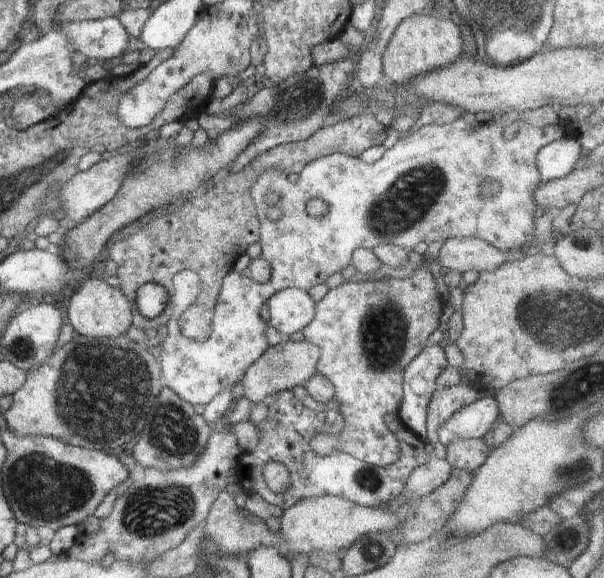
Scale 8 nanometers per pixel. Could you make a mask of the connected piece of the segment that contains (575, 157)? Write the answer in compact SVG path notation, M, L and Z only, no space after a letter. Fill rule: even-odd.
M565 136L544 145L536 155L539 183L568 175L581 158L581 145L574 136Z

